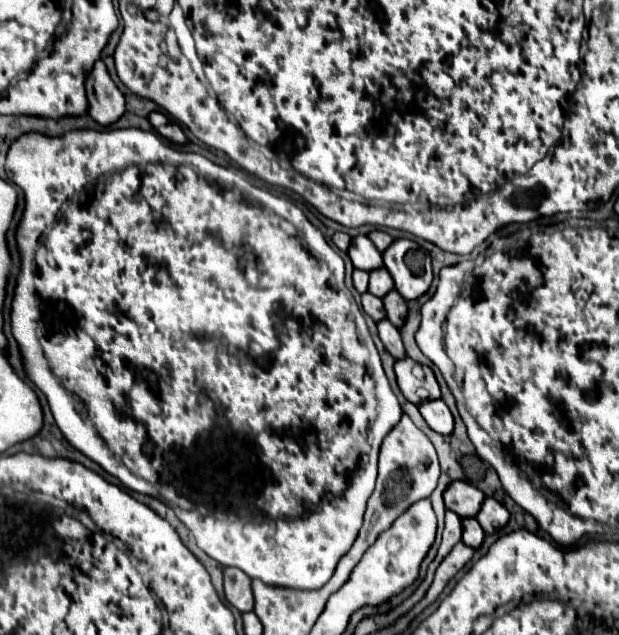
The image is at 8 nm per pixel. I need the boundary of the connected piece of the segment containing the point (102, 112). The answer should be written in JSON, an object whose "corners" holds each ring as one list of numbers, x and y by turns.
{"corners":[[101,59,95,61,93,69,87,73,85,91,89,101,89,115,99,125,111,125,125,113,125,99,109,77,107,67]]}

